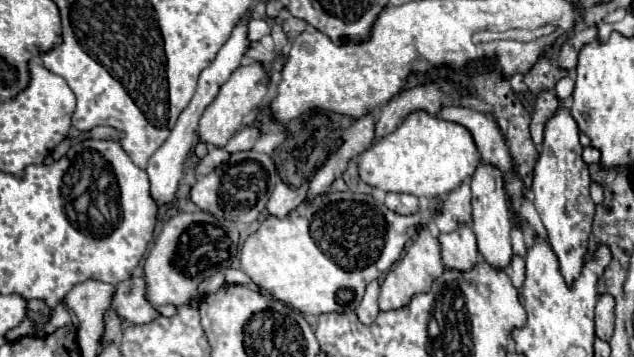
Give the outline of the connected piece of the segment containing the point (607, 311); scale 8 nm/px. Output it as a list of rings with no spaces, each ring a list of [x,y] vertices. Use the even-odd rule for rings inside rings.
[[[609,293],[599,295],[597,307],[595,307],[595,335],[603,341],[609,341],[613,337],[615,327],[615,299]]]

